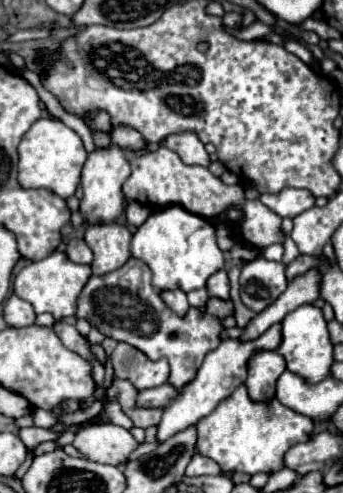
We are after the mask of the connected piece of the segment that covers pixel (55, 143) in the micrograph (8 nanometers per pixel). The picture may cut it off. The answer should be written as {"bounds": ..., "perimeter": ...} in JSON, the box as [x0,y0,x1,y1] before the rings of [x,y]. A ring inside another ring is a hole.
{"bounds":[17,117,87,199],"perimeter":[[[47,117],[37,119],[31,129],[23,135],[19,143],[19,167],[17,167],[17,181],[21,187],[45,187],[67,199],[75,193],[83,163],[87,161],[87,151],[81,143],[81,137],[69,129],[61,121],[51,121]]]}

